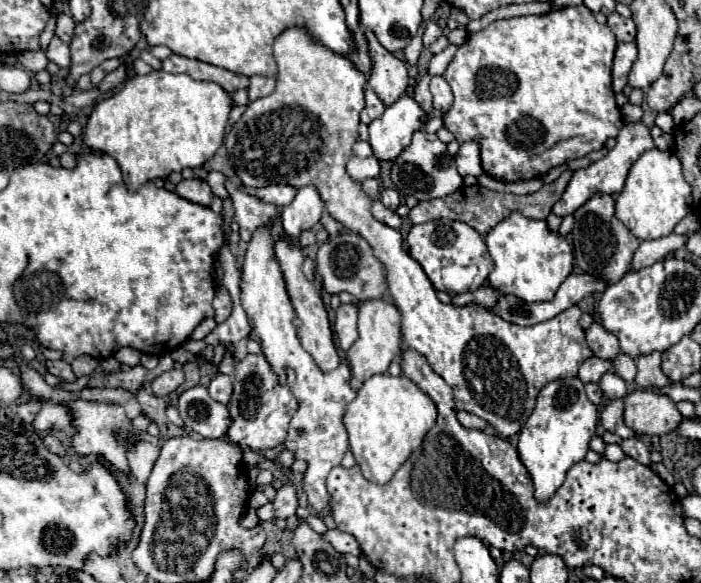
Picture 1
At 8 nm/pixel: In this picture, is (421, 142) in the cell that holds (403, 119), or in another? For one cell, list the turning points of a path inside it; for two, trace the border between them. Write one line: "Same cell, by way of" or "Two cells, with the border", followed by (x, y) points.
Two cells, with the border (394, 162), (400, 156), (400, 153), (410, 145), (414, 133), (425, 128)

